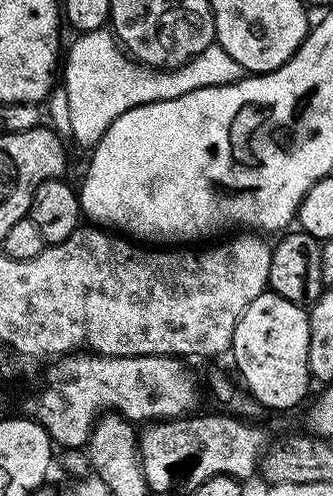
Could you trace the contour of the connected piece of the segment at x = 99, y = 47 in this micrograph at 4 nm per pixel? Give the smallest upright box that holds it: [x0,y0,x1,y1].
[47,28,245,147]

